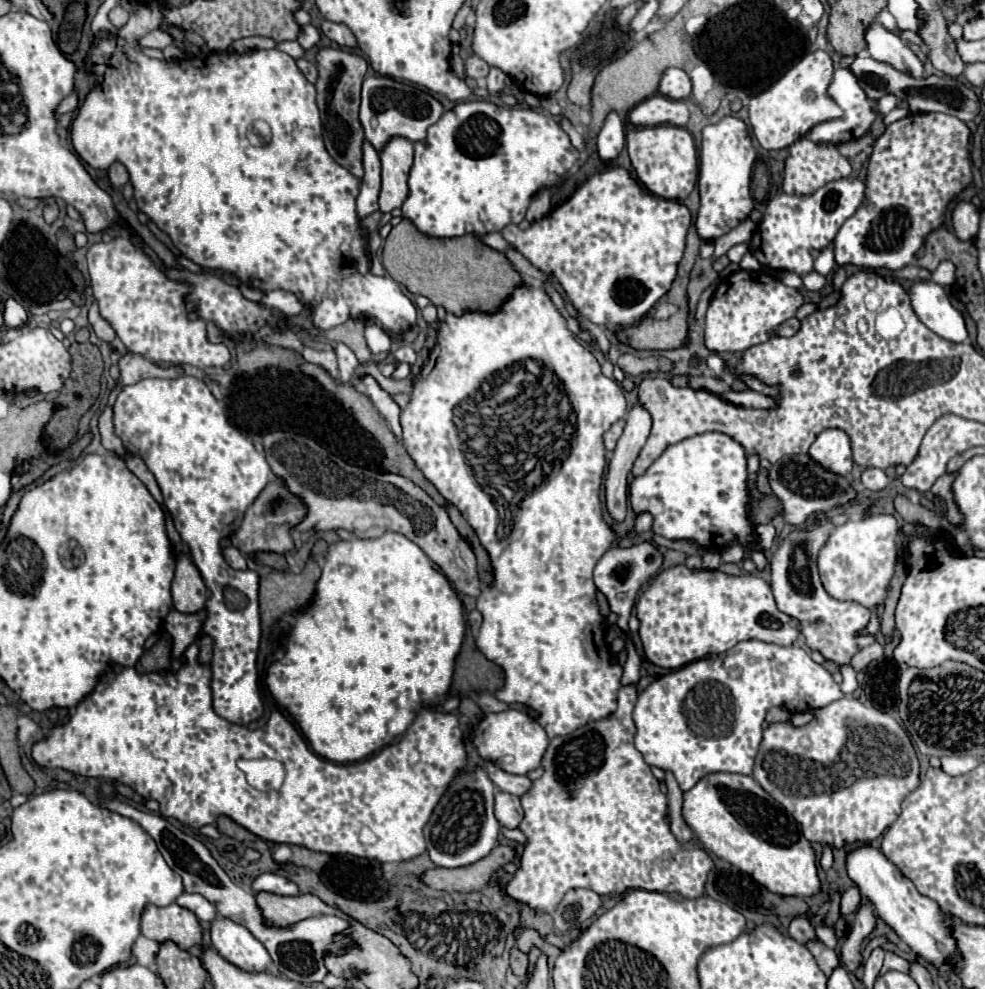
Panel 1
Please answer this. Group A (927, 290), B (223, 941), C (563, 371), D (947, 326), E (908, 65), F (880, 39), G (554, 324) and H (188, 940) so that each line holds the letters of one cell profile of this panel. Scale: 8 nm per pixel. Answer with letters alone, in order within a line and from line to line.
A D
B
C G
E F
H

